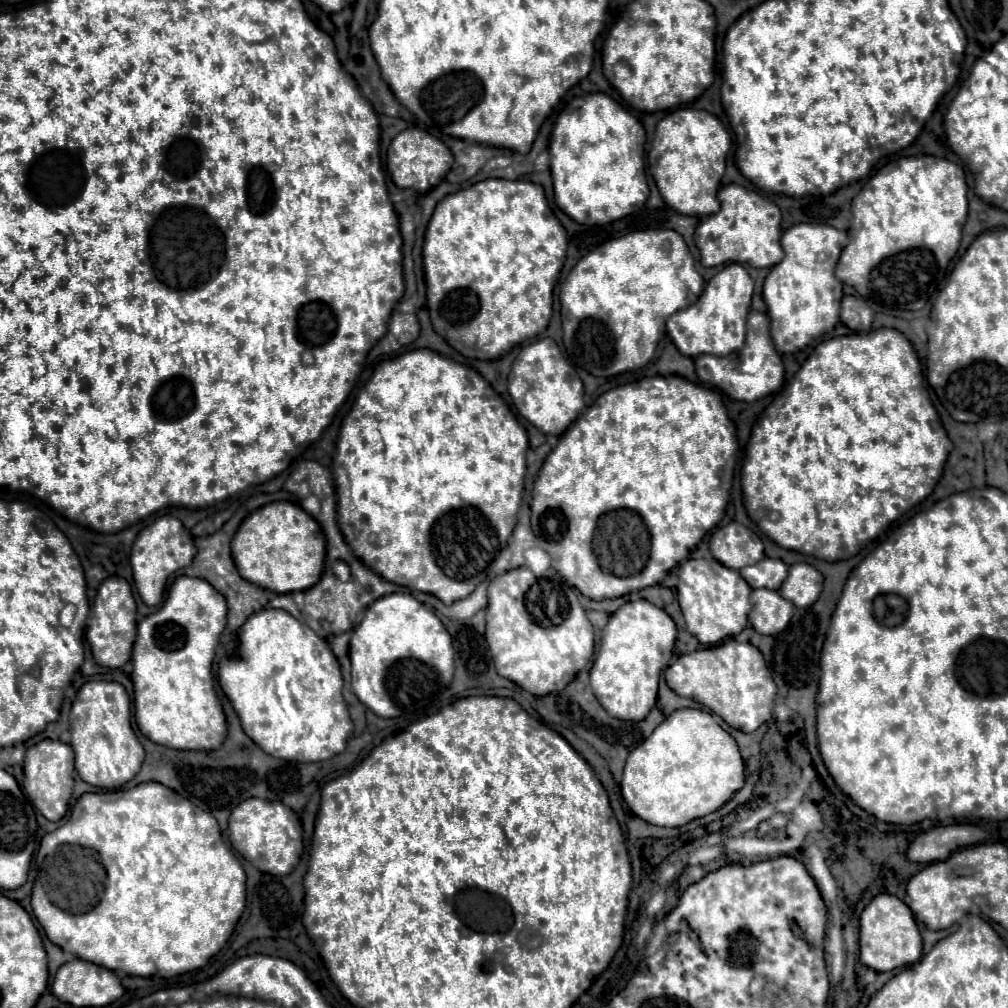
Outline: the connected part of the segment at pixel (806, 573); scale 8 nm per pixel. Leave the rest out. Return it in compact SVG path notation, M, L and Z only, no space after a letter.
M808 563L792 565L786 581L780 587L780 595L800 609L814 605L820 591L822 591L822 575Z

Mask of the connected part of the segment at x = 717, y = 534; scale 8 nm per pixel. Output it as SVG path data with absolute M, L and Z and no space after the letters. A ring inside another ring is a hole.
M728 523L718 527L710 537L712 555L730 569L742 569L744 565L754 565L764 557L764 547L760 537L740 523Z

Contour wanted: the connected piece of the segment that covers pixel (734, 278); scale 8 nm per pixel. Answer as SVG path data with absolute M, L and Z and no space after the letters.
M730 263L720 273L716 273L694 305L676 311L666 321L666 331L678 351L688 357L704 354L730 355L734 351L740 351L745 343L746 319L750 311L752 291L754 281L742 265Z

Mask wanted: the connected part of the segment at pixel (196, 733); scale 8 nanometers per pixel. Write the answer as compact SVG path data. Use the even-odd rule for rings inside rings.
M178 577L160 611L148 615L138 625L138 635L132 653L132 683L134 683L134 717L142 735L150 741L172 749L218 749L226 735L226 717L214 691L212 661L216 655L218 635L226 625L226 599L204 579Z

